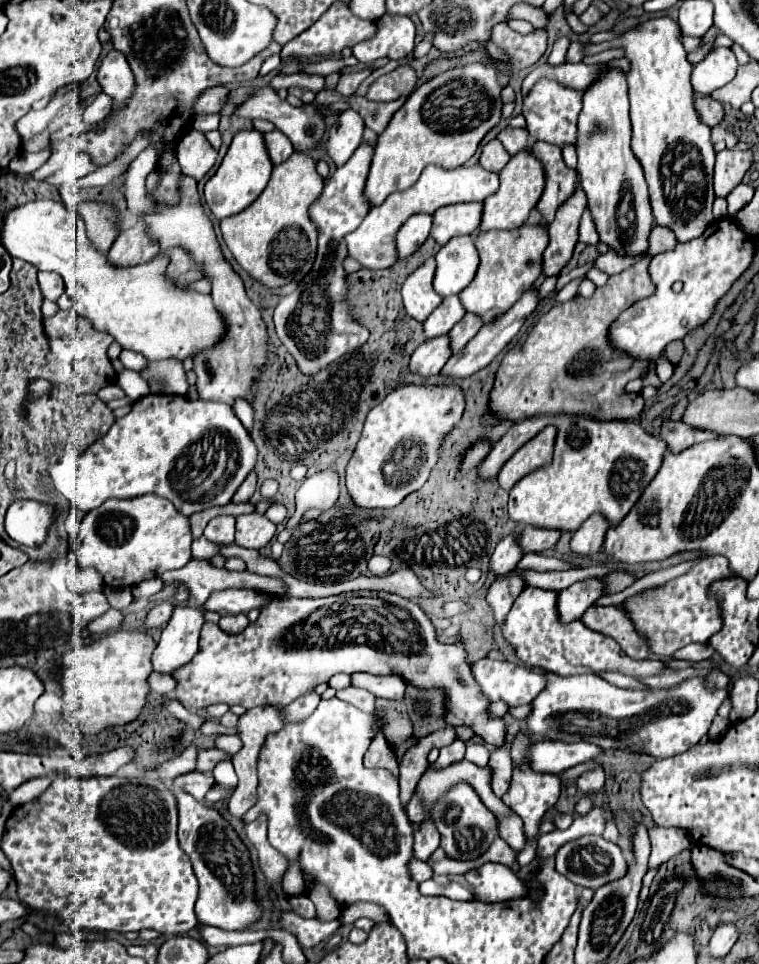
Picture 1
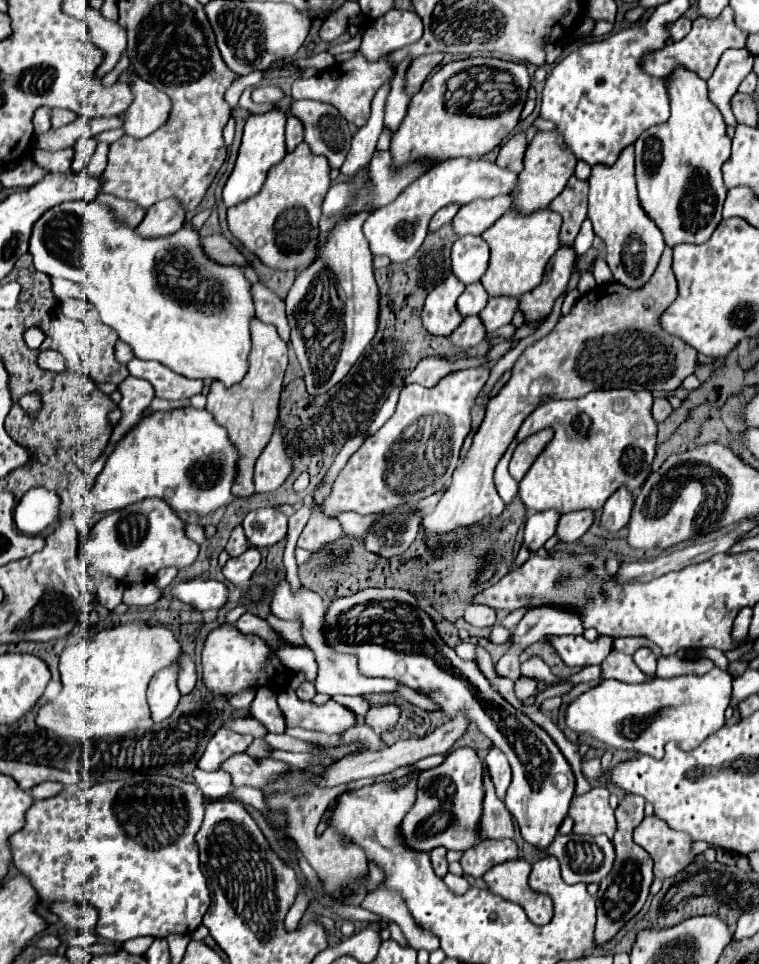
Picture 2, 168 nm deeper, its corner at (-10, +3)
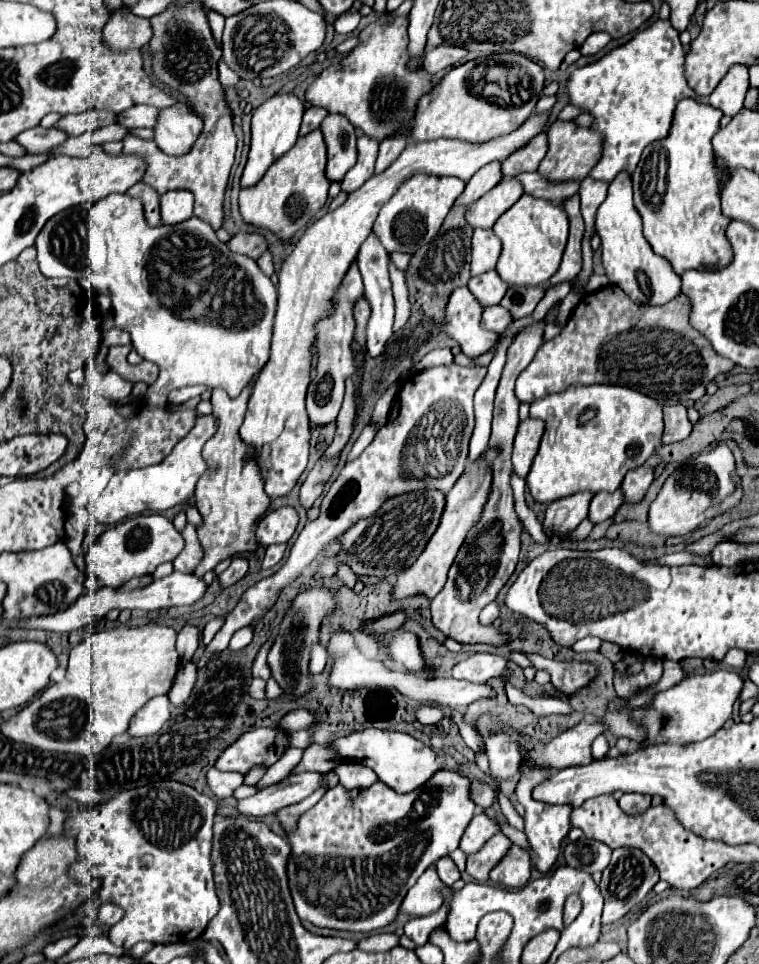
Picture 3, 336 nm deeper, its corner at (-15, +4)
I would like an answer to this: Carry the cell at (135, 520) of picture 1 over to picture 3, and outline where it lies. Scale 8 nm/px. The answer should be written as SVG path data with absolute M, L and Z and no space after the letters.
M150 513L150 515L128 517L120 525L104 531L98 543L94 543L92 549L88 547L84 561L86 561L86 571L96 575L104 585L120 587L122 583L134 577L152 575L160 563L174 561L182 549L184 549L184 537L180 535L180 531L176 531L172 521L168 521L160 513Z

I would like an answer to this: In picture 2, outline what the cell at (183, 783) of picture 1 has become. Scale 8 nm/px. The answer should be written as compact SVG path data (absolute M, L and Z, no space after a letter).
M195 770L195 784L203 790L203 794L211 800L223 800L231 794L231 776L227 772L217 770L217 772L205 772L205 770Z

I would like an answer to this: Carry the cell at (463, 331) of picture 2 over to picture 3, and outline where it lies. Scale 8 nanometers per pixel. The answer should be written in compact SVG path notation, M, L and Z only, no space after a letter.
M494 305L494 307L486 307L484 313L482 313L482 327L488 329L488 331L494 331L494 333L502 333L508 325L512 323L508 311L504 311L504 307L500 305Z

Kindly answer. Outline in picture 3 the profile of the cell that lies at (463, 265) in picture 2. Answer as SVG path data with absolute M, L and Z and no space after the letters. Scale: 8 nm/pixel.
M474 229L470 273L482 275L496 267L500 257L500 239L490 229Z

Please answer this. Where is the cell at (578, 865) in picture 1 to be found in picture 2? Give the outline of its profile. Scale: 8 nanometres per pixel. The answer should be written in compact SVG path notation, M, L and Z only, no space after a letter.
M557 836L545 850L561 864L561 876L567 884L599 882L611 870L615 852L607 836Z

